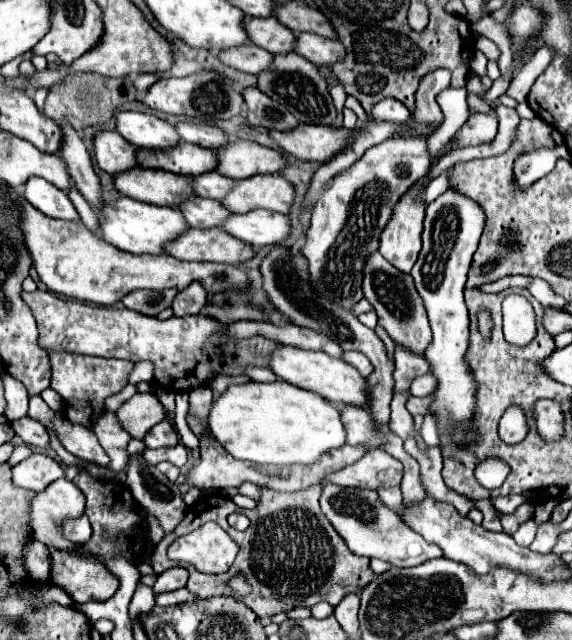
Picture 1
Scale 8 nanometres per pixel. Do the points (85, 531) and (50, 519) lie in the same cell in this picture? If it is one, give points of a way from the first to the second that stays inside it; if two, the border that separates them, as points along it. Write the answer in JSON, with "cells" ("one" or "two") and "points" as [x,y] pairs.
{"cells":"two","points":[[75,544],[63,538],[59,526],[61,525],[61,522],[63,522],[64,519],[76,518],[84,514]]}

